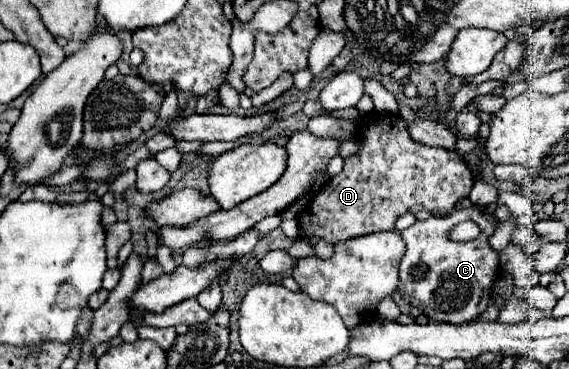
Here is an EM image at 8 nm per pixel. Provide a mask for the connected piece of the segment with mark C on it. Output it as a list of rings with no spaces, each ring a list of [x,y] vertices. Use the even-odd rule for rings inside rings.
[[[469,207],[469,209],[457,209],[453,213],[449,213],[447,217],[429,217],[423,221],[415,221],[411,227],[403,229],[403,241],[407,243],[407,251],[401,259],[399,265],[399,293],[403,297],[405,303],[409,303],[411,307],[419,307],[429,319],[437,321],[437,323],[467,323],[473,321],[475,317],[479,317],[485,309],[487,303],[491,299],[491,287],[497,279],[499,273],[499,255],[489,247],[489,237],[495,231],[495,219],[483,215],[477,207]],[[461,221],[475,221],[481,227],[481,235],[469,243],[453,243],[447,239],[447,231],[461,223]]]

